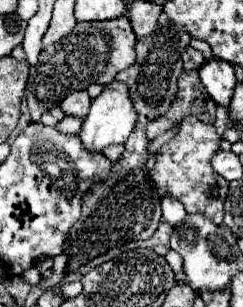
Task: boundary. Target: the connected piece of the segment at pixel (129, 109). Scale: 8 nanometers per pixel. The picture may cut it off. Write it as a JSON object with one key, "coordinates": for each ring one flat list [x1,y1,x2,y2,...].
{"coordinates":[[112,81,92,101,90,113,86,115,84,125,82,125,82,131,80,131,80,139,82,139,84,147,90,149,90,151,102,151,104,147,108,147,112,143,126,143,128,135,132,133,132,129,136,125,136,119,138,117,136,117,132,99,128,95,128,87,124,83,120,83,120,81]]}

